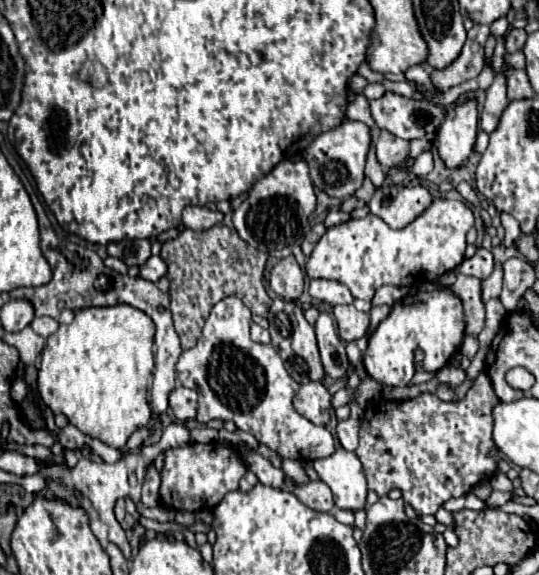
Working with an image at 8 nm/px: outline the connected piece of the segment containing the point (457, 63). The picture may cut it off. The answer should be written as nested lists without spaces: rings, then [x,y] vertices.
[[[474,24],[468,30],[468,40],[462,48],[462,54],[444,70],[430,70],[432,84],[438,90],[448,90],[464,80],[476,78],[484,68],[484,44],[490,36],[490,26]]]

